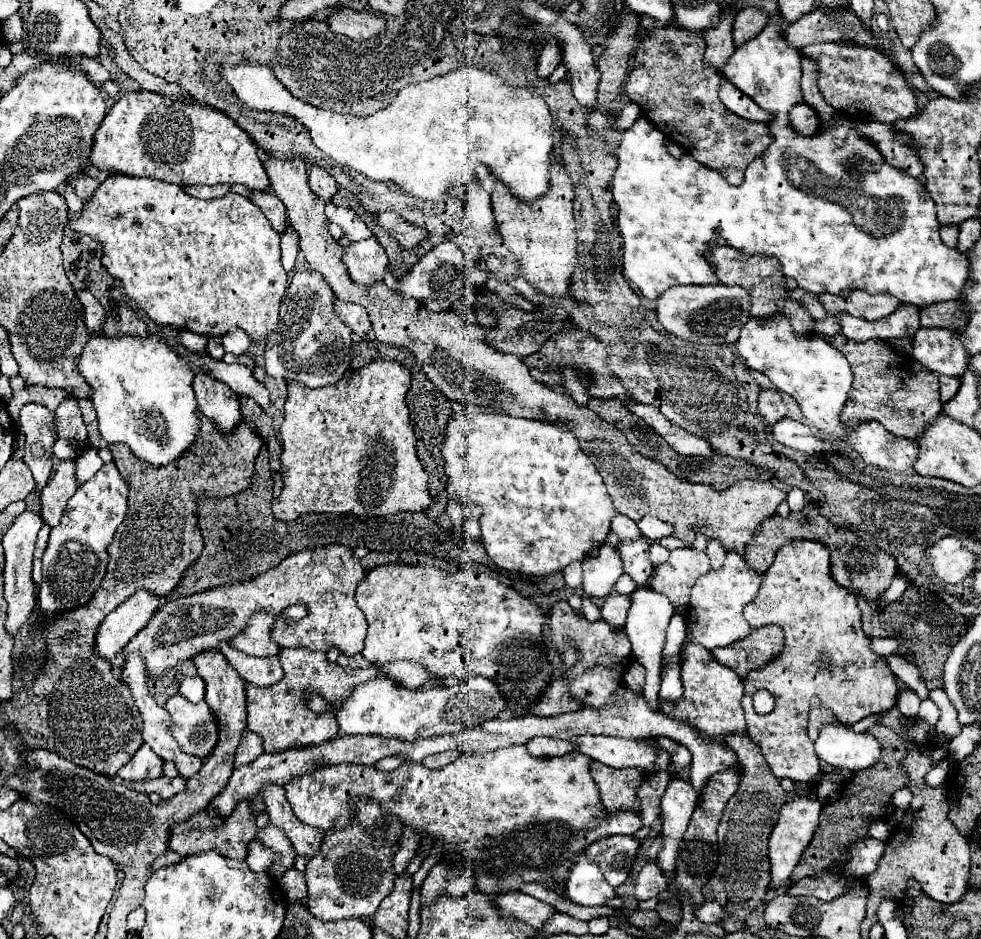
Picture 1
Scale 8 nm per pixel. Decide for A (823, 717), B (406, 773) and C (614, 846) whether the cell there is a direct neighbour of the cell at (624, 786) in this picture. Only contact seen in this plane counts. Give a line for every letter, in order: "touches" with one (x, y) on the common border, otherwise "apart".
A: apart
B: touches (600, 796)
C: apart

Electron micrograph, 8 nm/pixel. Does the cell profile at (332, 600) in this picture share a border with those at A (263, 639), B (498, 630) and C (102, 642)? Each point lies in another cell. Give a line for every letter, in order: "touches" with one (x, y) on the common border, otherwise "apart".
A: touches (269, 631)
B: touches (361, 611)
C: touches (138, 632)

